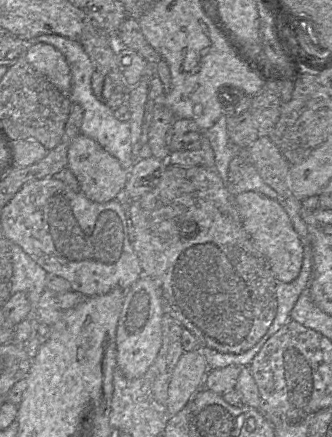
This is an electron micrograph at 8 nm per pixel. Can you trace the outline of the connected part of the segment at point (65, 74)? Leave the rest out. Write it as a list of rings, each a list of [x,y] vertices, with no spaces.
[[[39,42],[28,45],[24,58],[65,95],[71,92],[71,71],[65,56],[54,46]]]

